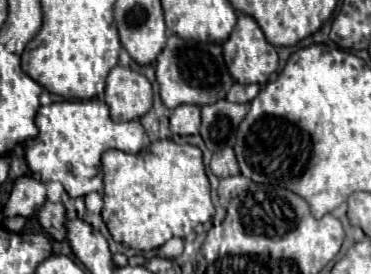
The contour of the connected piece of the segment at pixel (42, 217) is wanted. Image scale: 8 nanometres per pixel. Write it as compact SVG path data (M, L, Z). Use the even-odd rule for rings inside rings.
M45 202L41 208L39 208L39 224L43 226L43 230L57 242L63 242L67 240L67 228L65 228L65 222L67 222L67 212L65 212L65 206L61 202Z

